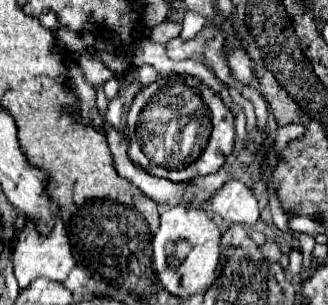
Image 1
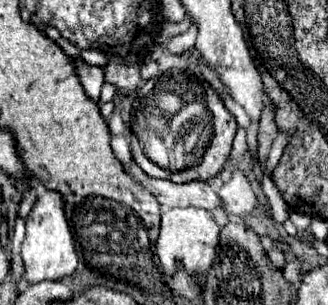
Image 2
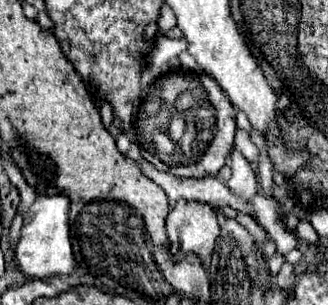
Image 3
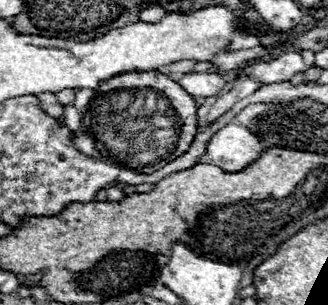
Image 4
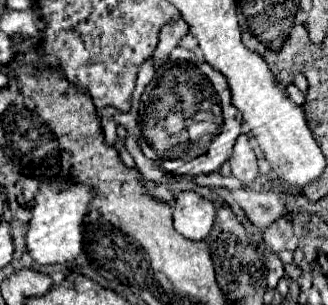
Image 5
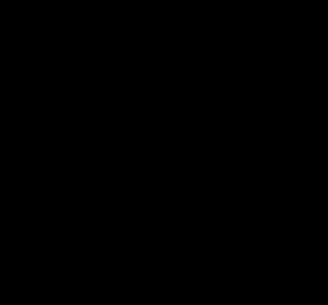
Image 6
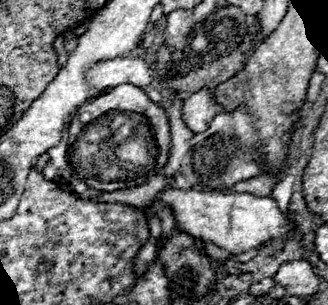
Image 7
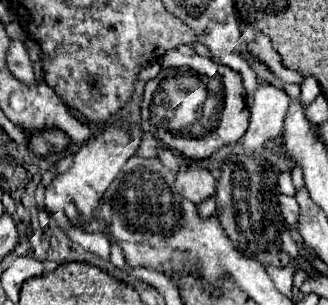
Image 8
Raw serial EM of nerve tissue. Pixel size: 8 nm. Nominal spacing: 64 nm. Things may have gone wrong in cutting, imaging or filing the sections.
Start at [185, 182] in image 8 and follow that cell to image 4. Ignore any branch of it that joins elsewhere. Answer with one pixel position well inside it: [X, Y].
[233, 148]

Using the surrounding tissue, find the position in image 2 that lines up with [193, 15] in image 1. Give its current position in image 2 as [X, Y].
[198, 13]

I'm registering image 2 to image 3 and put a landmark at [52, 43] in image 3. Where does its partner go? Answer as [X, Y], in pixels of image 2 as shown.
[53, 51]

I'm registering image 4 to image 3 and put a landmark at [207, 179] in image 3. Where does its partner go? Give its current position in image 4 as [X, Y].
[200, 121]

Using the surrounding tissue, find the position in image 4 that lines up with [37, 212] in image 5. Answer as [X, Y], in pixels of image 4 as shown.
[178, 288]

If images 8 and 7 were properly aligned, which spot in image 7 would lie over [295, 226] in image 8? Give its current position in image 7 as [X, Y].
[196, 2]

